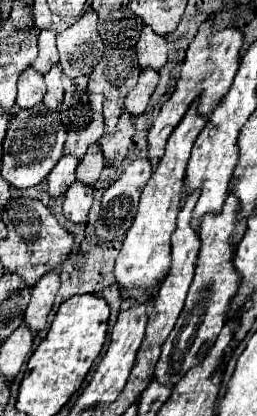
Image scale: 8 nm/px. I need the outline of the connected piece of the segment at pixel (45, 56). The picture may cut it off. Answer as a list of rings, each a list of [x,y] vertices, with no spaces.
[[[41,31],[39,33],[39,55],[31,67],[45,75],[53,65],[57,65],[57,61],[59,61],[59,53],[55,47],[55,33]]]

